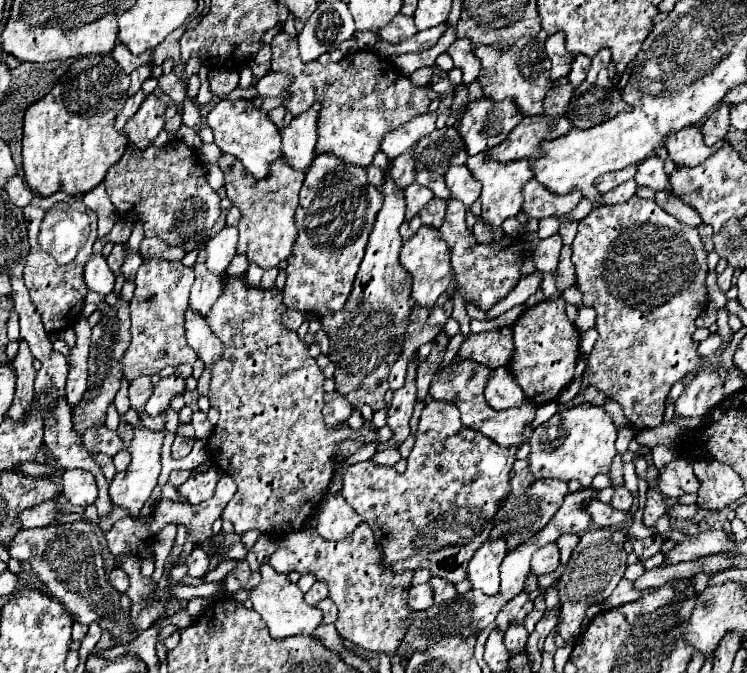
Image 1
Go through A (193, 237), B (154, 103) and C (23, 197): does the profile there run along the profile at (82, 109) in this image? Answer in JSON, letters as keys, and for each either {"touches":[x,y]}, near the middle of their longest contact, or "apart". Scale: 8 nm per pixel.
{"A":{"touches":[116,162]},"B":{"touches":[127,137]},"C":{"touches":[29,187]}}

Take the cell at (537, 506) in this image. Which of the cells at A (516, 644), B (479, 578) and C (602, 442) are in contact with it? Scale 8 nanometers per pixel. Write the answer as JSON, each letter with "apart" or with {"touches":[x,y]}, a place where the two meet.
{"A":"apart","B":{"touches":[505,541]},"C":{"touches":[545,477]}}

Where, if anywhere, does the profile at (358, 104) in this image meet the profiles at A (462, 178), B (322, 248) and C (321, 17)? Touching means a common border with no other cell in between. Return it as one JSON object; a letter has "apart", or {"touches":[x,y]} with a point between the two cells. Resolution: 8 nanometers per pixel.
{"A":"apart","B":{"touches":[342,159]},"C":{"touches":[300,56]}}

